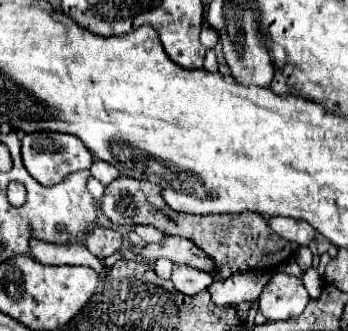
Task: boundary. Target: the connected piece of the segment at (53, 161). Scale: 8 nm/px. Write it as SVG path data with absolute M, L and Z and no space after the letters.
M36 131L28 133L22 137L22 161L28 173L42 185L52 187L60 183L66 175L80 171L80 169L90 169L94 163L90 151L80 139L74 139L74 135L66 133L54 133L54 131Z

